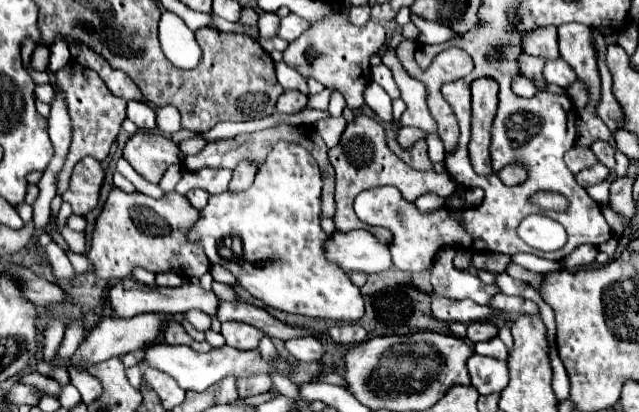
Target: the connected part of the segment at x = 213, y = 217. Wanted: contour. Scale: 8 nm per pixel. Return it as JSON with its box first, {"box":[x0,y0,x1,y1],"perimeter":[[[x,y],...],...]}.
{"box":[190,141,364,321],"perimeter":[[[278,141],[248,191],[226,191],[210,197],[206,209],[200,213],[198,223],[190,231],[190,239],[202,243],[210,263],[218,263],[232,271],[238,279],[238,285],[256,299],[264,301],[268,307],[304,317],[358,321],[364,315],[360,289],[352,285],[342,269],[330,265],[322,251],[328,235],[320,229],[320,191],[322,175],[316,159],[302,145]]]}

